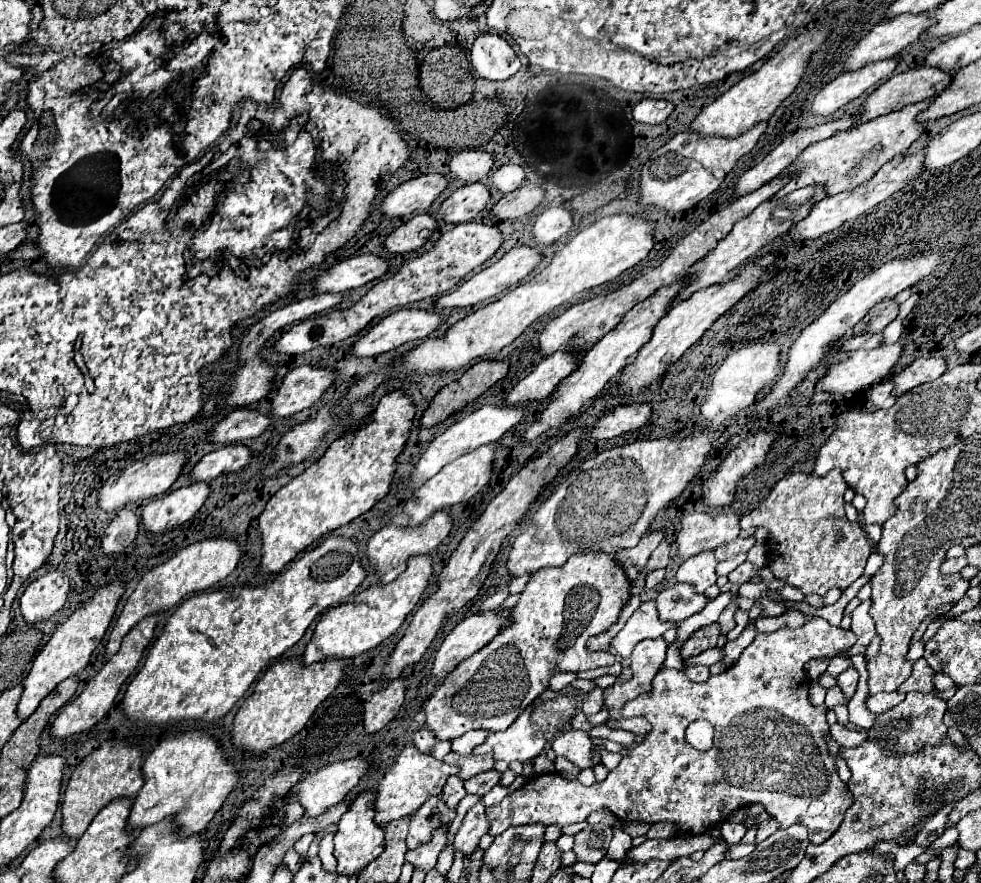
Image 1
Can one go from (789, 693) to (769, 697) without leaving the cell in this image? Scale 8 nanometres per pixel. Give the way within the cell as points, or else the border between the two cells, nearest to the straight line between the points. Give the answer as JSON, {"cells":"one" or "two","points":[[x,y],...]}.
{"cells":"one","points":[[779,699]]}

